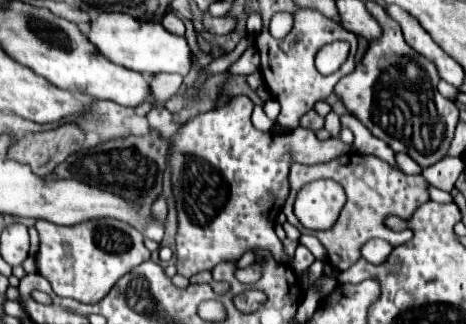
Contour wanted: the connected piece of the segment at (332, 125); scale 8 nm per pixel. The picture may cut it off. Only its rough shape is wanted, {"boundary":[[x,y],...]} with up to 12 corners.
{"boundary":[[331,111],[325,117],[325,129],[331,137],[339,135],[341,117]]}

